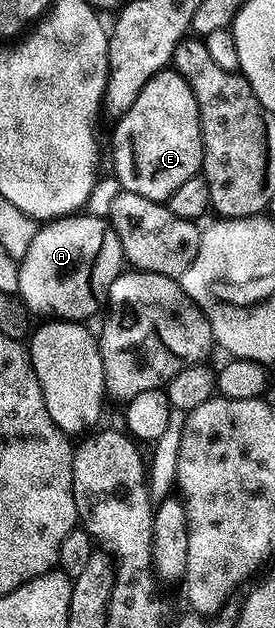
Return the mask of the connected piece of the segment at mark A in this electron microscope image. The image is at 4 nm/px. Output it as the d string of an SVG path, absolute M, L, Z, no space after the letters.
M71 215L59 217L56 221L47 221L41 226L32 241L25 256L20 259L22 265L18 269L17 296L22 298L23 305L31 314L38 312L50 313L51 318L59 321L89 322L89 317L94 317L98 312L103 312L110 296L112 283L124 271L124 258L120 239L105 216L82 217Z

